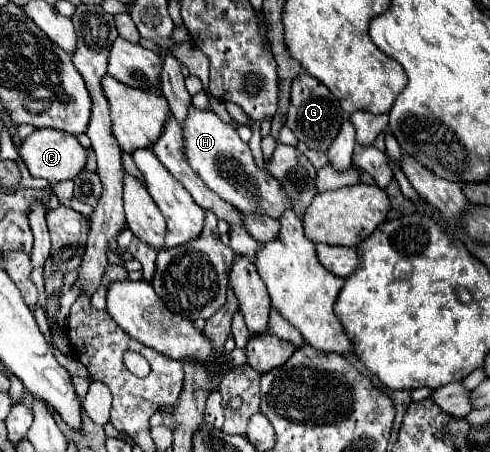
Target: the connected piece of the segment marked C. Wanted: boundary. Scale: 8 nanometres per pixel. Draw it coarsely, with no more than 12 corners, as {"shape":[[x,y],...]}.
{"shape":[[35,129],[19,157],[33,177],[59,183],[85,169],[79,141]]}

